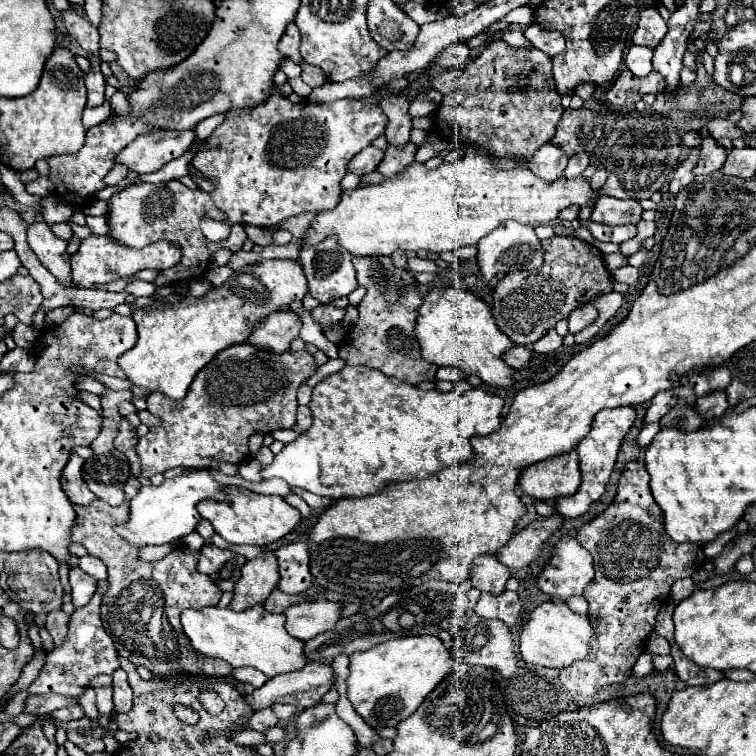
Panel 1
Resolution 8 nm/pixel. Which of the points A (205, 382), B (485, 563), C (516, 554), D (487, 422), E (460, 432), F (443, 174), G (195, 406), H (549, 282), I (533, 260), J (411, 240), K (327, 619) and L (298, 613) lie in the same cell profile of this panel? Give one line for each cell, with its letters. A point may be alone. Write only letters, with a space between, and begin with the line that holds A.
A G
B
C
D E
F J
H
I
K L

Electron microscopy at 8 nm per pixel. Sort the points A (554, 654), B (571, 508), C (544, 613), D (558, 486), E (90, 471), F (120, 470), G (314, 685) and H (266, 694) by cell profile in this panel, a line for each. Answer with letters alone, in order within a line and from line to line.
A C
B
D
E F
G H

